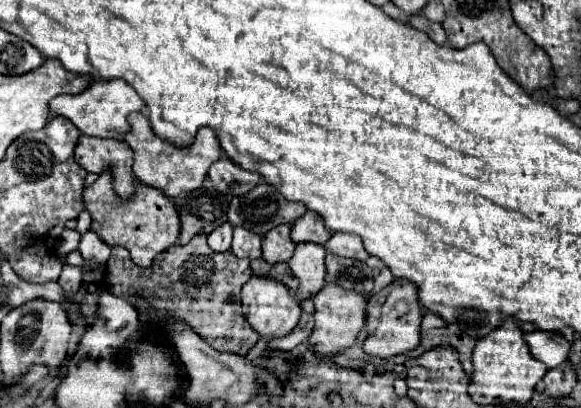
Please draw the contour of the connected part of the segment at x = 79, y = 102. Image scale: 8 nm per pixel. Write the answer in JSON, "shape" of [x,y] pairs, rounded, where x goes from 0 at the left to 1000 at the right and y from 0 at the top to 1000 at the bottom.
{"shape":[[[155,199],[155,208],[131,233],[100,233],[86,248],[86,277],[114,287],[124,297],[145,331],[155,336],[193,336],[193,341],[213,341],[220,326],[220,277],[227,272],[248,272],[248,248],[238,238],[238,228],[217,208],[213,199]]]}

